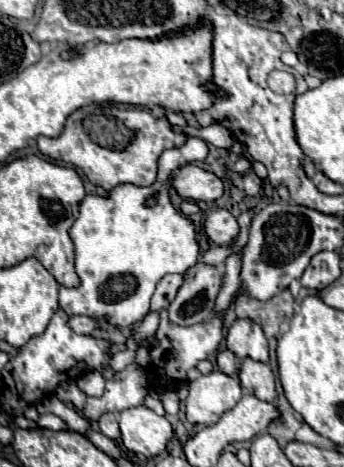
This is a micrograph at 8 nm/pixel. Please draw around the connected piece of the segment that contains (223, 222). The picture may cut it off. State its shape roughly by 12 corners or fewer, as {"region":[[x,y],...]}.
{"region":[[216,207],[206,215],[204,231],[216,245],[238,235],[236,217]]}

